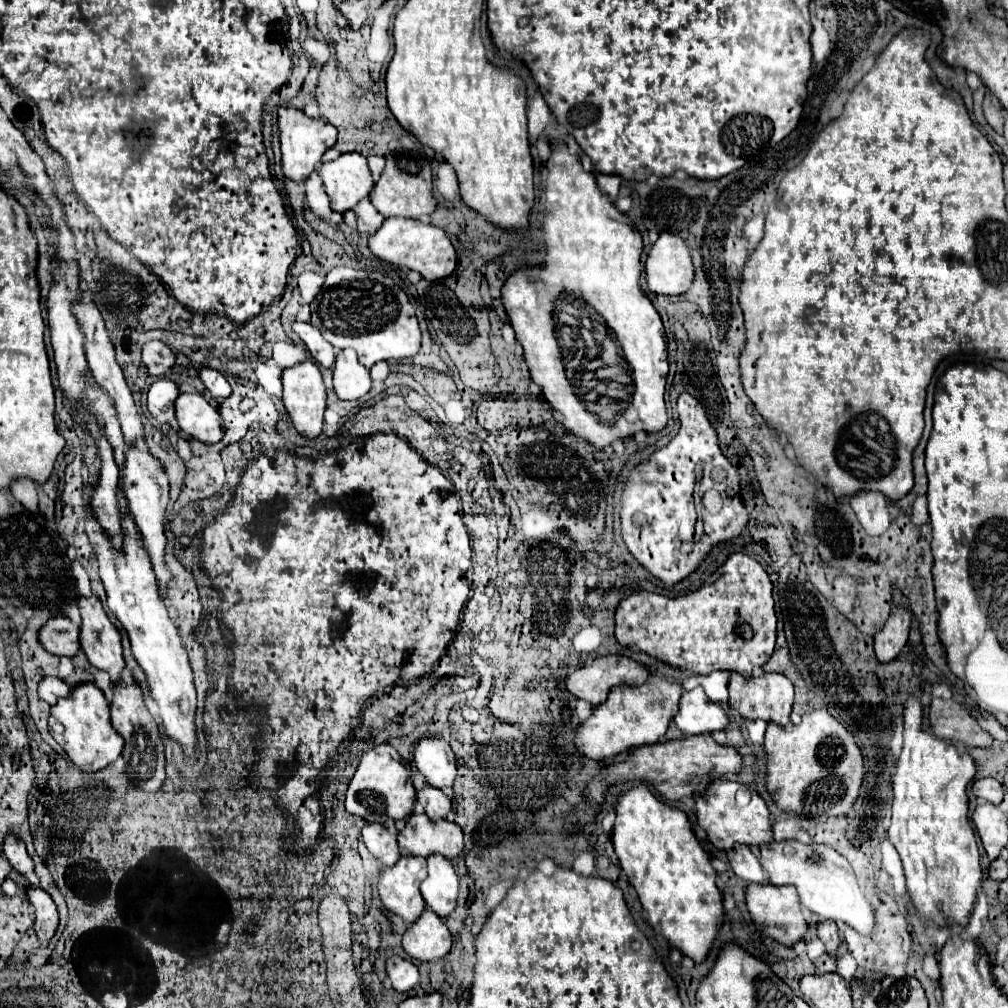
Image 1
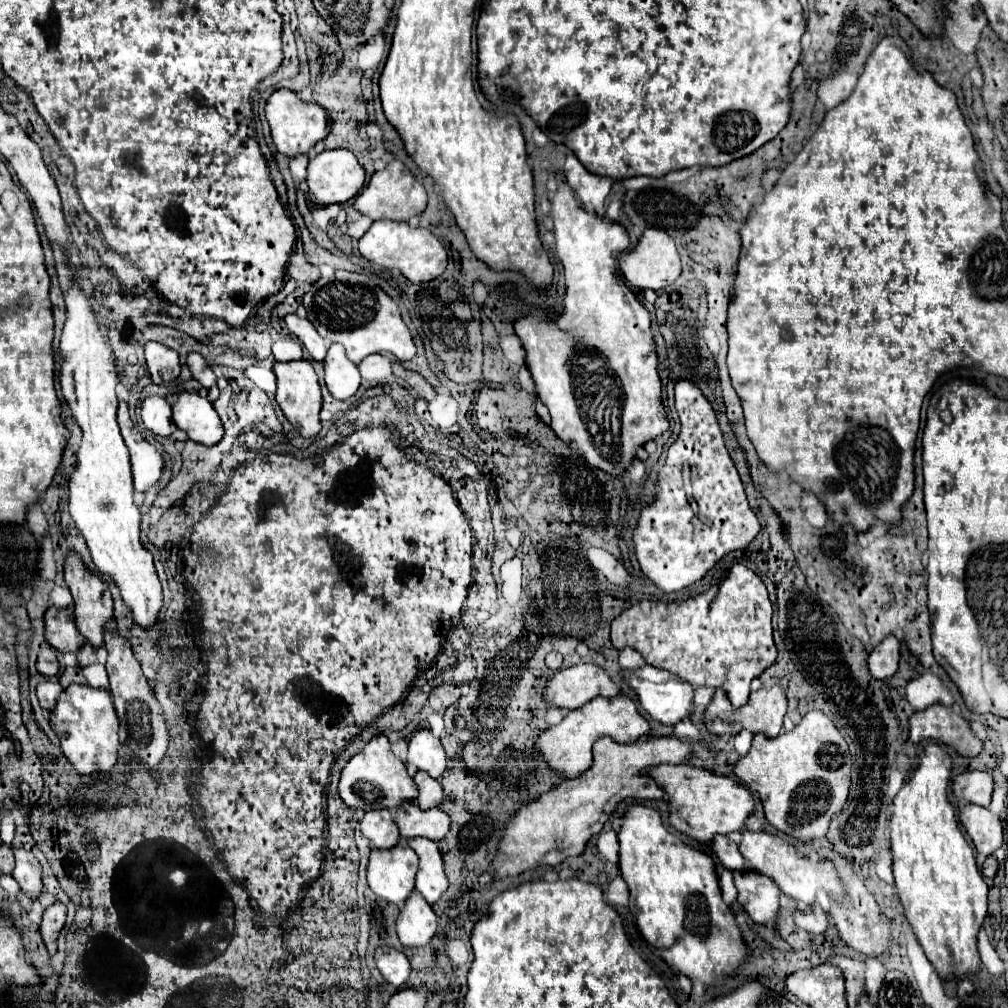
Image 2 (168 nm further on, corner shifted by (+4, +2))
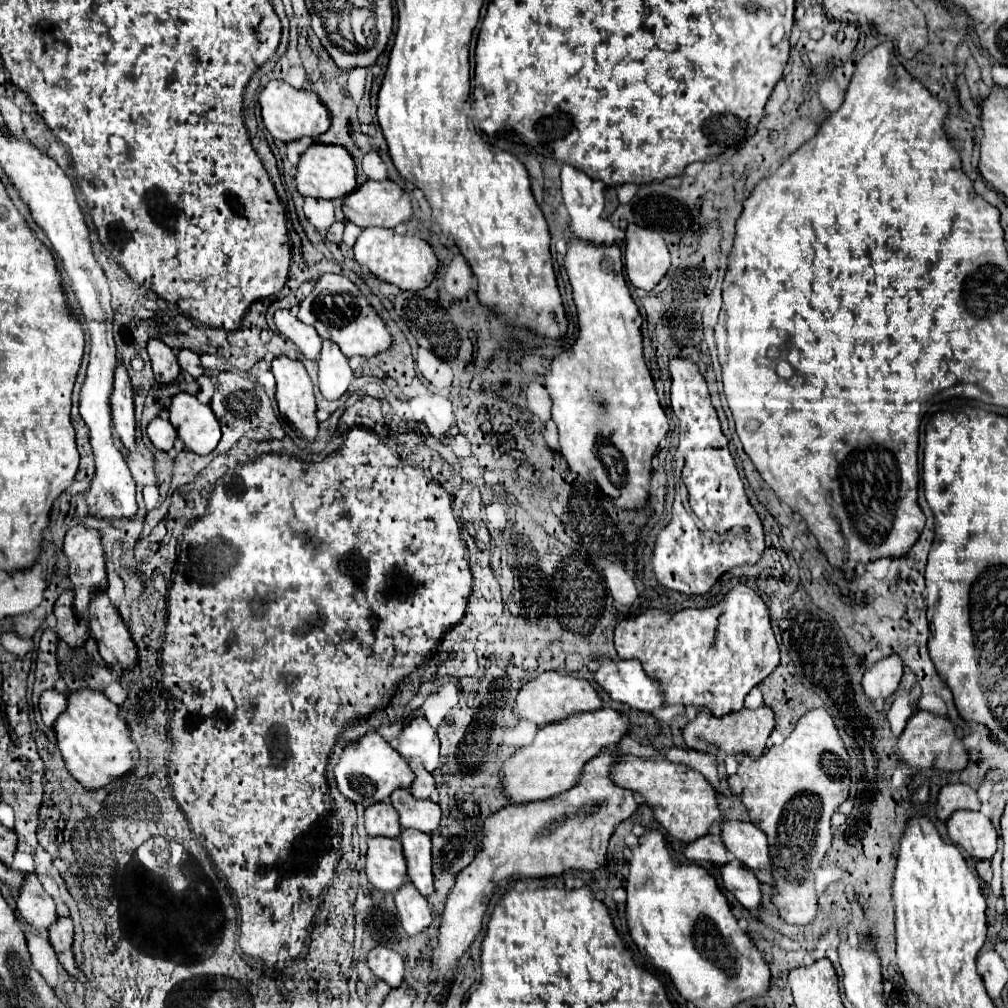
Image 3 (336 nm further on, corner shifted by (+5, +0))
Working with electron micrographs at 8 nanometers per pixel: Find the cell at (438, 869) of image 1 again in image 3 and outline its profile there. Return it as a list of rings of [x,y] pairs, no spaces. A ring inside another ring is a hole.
[[[402,830],[400,842],[406,854],[410,882],[420,890],[422,896],[430,896],[434,892],[430,836],[418,834],[418,830]]]

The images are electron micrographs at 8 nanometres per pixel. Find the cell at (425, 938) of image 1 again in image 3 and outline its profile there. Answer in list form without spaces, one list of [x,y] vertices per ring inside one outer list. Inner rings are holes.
[[[410,882],[404,884],[402,890],[394,894],[394,898],[396,898],[396,908],[398,908],[402,928],[406,930],[408,936],[420,934],[430,926],[432,916],[426,898]]]

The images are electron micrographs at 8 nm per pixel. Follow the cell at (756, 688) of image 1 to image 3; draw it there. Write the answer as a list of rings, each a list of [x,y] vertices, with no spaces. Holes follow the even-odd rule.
[[[762,704],[756,710],[744,708],[744,710],[728,714],[728,716],[714,716],[710,710],[702,708],[698,712],[698,716],[692,722],[688,722],[688,726],[684,728],[684,740],[688,746],[690,746],[690,740],[708,742],[712,746],[708,750],[718,758],[724,758],[726,754],[750,754],[756,758],[764,752],[766,740],[770,738],[772,730],[774,730],[774,712],[766,704]]]

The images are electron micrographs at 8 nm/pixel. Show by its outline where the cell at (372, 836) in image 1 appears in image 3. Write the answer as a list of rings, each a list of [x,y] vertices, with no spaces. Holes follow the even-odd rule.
[[[380,802],[366,808],[366,832],[368,836],[398,838],[400,834],[398,814],[394,806],[390,806],[390,802]]]

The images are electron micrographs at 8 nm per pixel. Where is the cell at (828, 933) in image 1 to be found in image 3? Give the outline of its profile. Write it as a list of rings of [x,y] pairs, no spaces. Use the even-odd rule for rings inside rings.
[[[818,708],[818,710],[806,712],[798,720],[794,732],[780,746],[772,746],[758,758],[744,756],[742,762],[738,764],[738,772],[728,778],[730,788],[746,804],[752,824],[756,824],[768,836],[770,856],[774,866],[774,886],[778,890],[778,894],[772,896],[772,902],[788,924],[808,926],[816,918],[818,898],[814,890],[814,872],[818,870],[820,860],[824,858],[826,850],[832,844],[830,816],[848,798],[850,778],[848,778],[846,762],[848,762],[848,752],[844,748],[844,742],[838,736],[838,730],[830,714]]]

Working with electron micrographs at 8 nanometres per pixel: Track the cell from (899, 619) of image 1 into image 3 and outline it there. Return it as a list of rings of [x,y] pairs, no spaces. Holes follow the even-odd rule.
[[[890,654],[890,656],[878,660],[874,666],[870,666],[862,678],[862,686],[864,686],[866,696],[870,700],[892,696],[900,684],[902,666],[904,664],[898,654]]]

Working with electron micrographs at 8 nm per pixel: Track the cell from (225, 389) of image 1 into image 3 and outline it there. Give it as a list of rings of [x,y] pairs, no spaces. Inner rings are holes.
[[[180,350],[178,352],[178,362],[180,362],[180,368],[184,372],[188,372],[192,378],[200,378],[204,376],[204,368],[200,364],[200,356],[192,350]]]

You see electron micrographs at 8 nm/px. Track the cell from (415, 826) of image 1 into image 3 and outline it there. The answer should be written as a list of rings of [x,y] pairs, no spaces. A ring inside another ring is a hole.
[[[394,790],[392,806],[400,814],[402,828],[414,828],[432,834],[440,824],[440,806],[430,800],[416,800],[408,790]]]

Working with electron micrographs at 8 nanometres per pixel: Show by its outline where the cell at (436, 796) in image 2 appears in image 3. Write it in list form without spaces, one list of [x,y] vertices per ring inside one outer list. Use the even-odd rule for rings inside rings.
[[[418,758],[410,760],[408,762],[412,772],[416,774],[416,780],[414,780],[414,786],[412,786],[412,796],[418,798],[418,800],[428,800],[432,796],[432,792],[436,790],[436,784],[434,784],[434,778],[428,770],[424,770],[422,762],[418,762]]]

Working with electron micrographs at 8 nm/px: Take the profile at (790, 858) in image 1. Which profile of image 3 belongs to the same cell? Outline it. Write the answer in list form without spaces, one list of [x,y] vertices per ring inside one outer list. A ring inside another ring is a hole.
[[[722,822],[722,838],[728,852],[750,868],[762,884],[774,886],[766,834],[752,822]]]

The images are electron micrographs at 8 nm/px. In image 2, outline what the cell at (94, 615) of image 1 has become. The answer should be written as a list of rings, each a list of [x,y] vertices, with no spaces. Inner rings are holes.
[[[69,552],[67,560],[65,560],[65,582],[73,594],[75,600],[75,622],[79,632],[91,642],[91,646],[97,650],[103,646],[103,634],[105,628],[109,624],[109,618],[113,616],[113,600],[111,600],[111,592],[105,580],[101,580],[99,576],[91,574],[91,570],[83,564],[81,556],[77,552]]]

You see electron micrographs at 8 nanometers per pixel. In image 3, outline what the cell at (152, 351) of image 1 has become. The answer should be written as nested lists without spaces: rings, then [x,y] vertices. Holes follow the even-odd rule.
[[[150,340],[148,342],[148,356],[152,362],[156,382],[170,384],[178,378],[180,364],[178,364],[176,352],[170,346],[166,346],[162,340]]]

